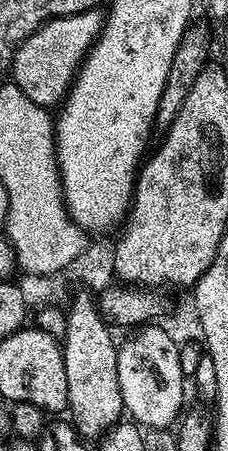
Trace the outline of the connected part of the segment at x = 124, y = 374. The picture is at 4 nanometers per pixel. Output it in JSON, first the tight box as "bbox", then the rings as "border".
{"bbox":[117,326,187,429],"border":[[[141,326],[134,332],[130,340],[122,339],[117,349],[119,390],[125,412],[146,429],[168,429],[182,415],[181,403],[185,400],[187,378],[179,366],[181,349],[160,326]]]}

